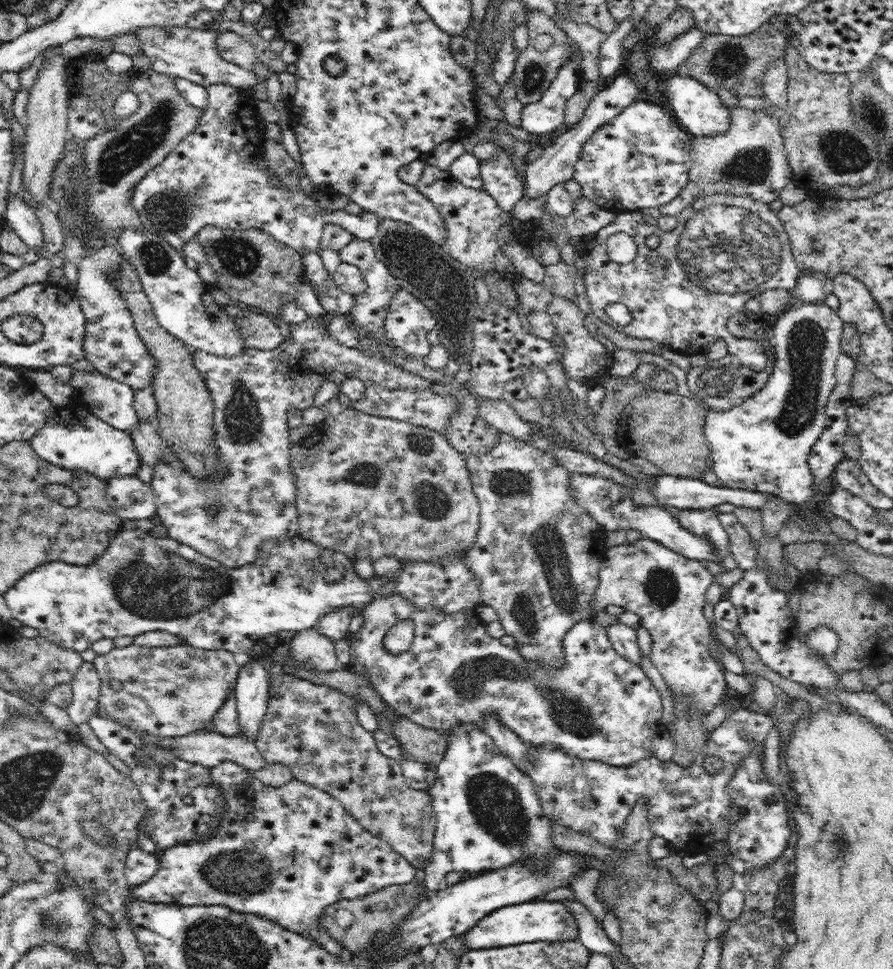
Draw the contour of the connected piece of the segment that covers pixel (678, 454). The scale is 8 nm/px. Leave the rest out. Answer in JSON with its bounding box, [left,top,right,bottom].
[616,389,710,479]

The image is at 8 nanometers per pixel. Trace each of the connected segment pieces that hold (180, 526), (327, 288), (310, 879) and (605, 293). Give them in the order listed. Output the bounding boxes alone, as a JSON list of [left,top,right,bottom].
[[152,315,465,568],[300,251,354,314],[131,760,415,940],[578,194,801,373]]

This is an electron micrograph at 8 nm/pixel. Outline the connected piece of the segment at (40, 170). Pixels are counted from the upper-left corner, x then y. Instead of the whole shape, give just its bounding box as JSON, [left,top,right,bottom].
[21,46,71,209]

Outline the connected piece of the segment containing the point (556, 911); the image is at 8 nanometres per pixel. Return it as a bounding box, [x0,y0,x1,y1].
[462,901,578,950]

